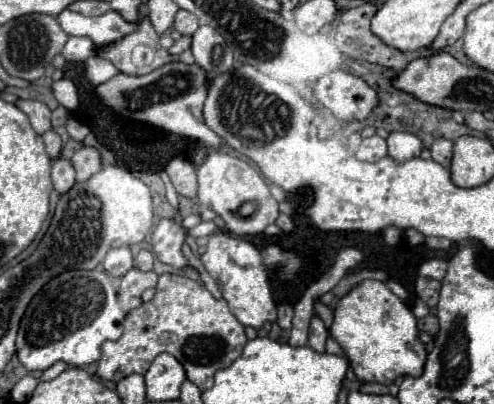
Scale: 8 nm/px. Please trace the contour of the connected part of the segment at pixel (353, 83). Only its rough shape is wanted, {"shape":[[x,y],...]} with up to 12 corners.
{"shape":[[344,70],[322,76],[314,98],[342,122],[366,120],[374,88]]}

